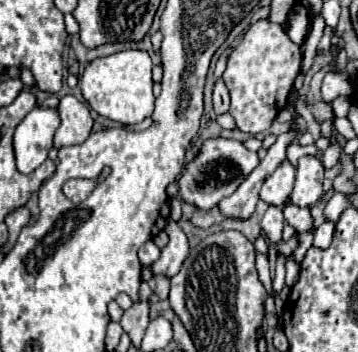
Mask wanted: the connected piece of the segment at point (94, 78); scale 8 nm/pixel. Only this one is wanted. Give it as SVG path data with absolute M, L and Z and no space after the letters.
M125 50L105 58L97 58L85 68L81 76L83 98L97 114L121 126L139 124L153 114L155 96L153 96L152 68L152 60L143 50Z

